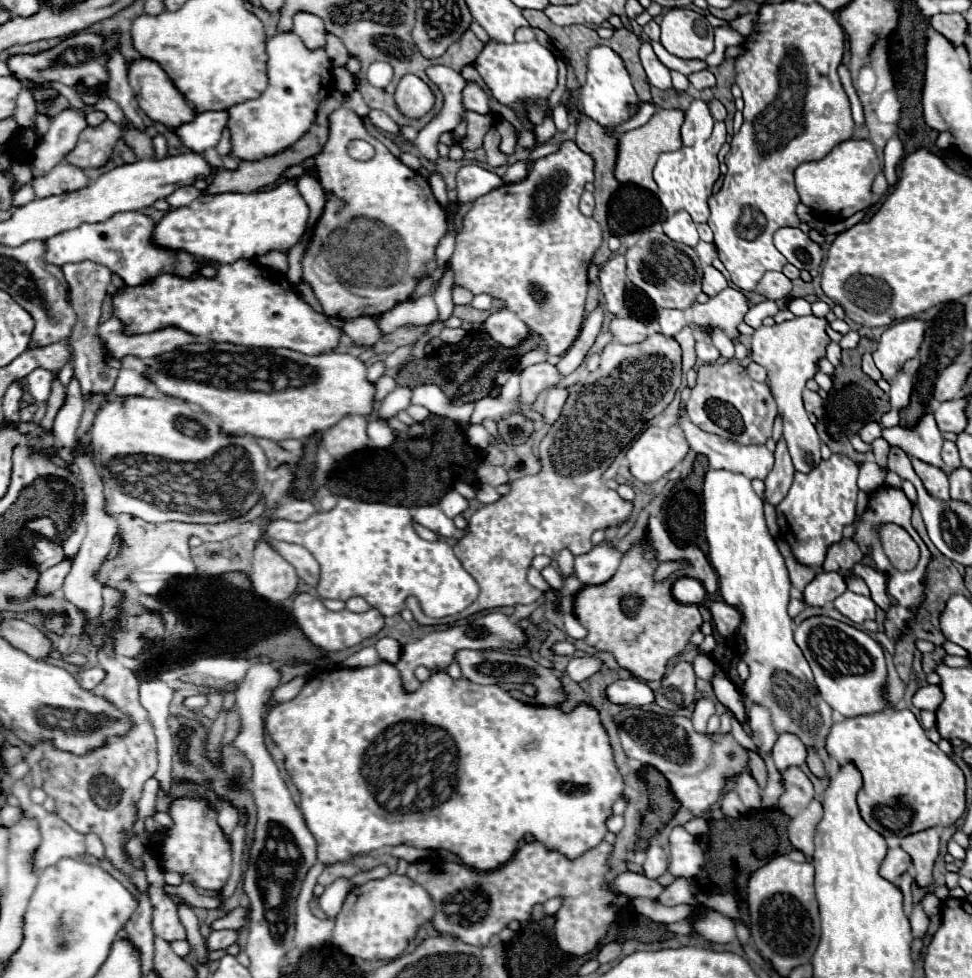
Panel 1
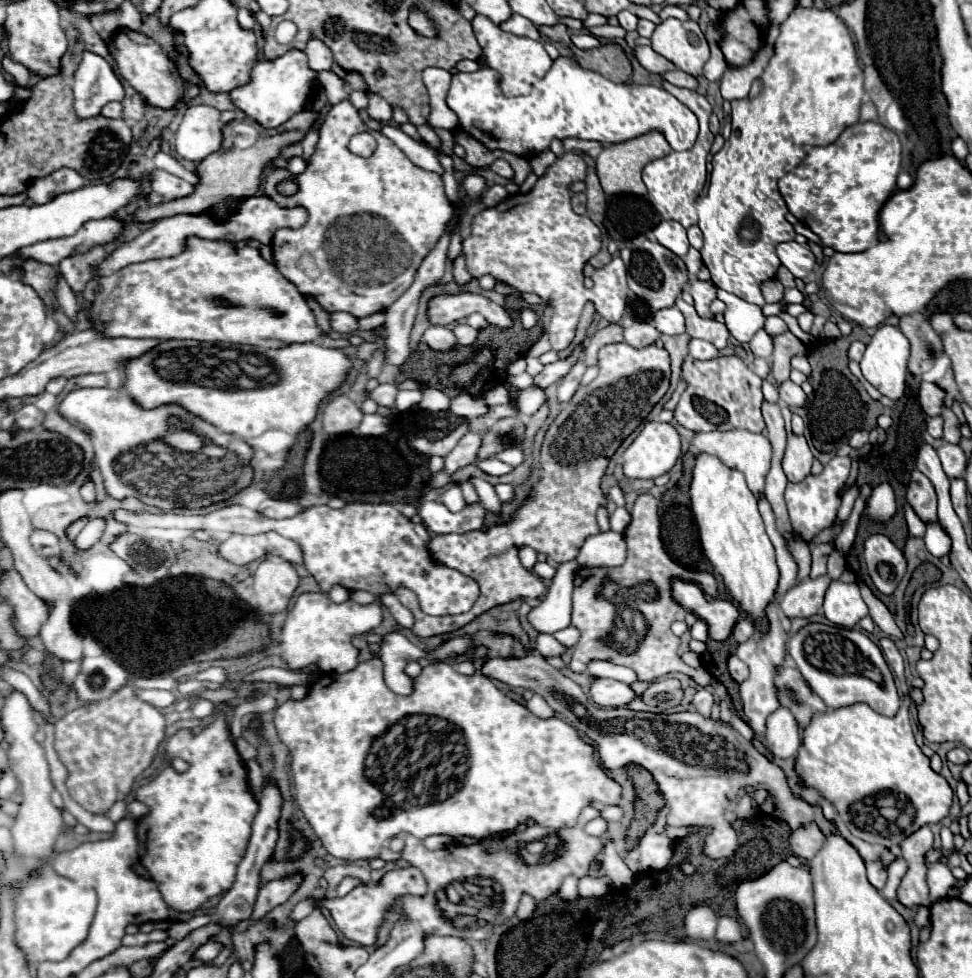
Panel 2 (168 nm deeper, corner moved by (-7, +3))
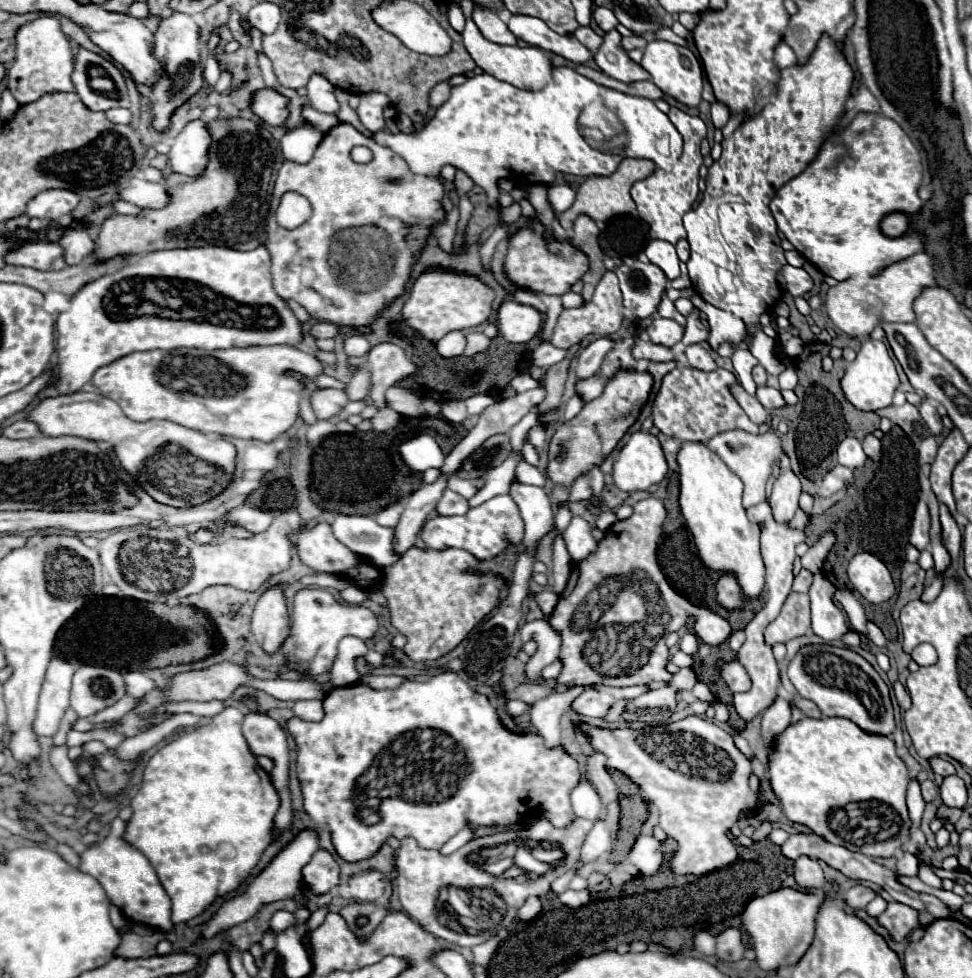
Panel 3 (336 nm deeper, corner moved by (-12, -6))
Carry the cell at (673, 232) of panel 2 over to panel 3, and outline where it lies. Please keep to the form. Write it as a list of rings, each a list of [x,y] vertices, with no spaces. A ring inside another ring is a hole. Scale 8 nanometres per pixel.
[[[651,240],[645,248],[645,254],[653,264],[657,264],[659,268],[663,268],[663,272],[667,272],[669,280],[675,280],[681,274],[681,270],[679,270],[681,260],[677,256],[675,244],[671,244],[667,240]]]

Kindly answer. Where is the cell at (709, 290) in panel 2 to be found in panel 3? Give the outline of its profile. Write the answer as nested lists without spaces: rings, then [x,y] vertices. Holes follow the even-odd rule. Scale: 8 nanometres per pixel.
[[[693,308],[693,312],[687,316],[687,326],[685,326],[685,336],[683,336],[683,344],[697,344],[709,338],[709,330],[707,326],[701,322],[701,312],[697,308]]]

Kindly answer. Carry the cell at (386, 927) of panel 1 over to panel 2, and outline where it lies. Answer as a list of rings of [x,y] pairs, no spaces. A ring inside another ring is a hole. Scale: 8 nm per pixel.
[[[408,867],[408,869],[394,869],[390,873],[386,873],[380,881],[380,885],[358,885],[356,889],[352,889],[346,897],[324,897],[318,901],[320,907],[326,907],[338,929],[344,933],[346,939],[358,943],[358,945],[374,945],[376,943],[376,929],[382,925],[382,919],[384,919],[384,911],[386,907],[390,907],[394,903],[396,897],[402,897],[402,895],[424,895],[426,893],[426,881],[422,877],[422,873],[414,867]]]

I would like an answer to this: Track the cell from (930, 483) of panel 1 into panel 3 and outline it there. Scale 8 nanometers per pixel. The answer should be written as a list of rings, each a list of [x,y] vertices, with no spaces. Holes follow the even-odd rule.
[[[919,500],[915,506],[913,514],[913,526],[911,526],[911,544],[917,546],[919,550],[929,546],[929,528],[931,528],[931,516],[929,516],[929,506]]]

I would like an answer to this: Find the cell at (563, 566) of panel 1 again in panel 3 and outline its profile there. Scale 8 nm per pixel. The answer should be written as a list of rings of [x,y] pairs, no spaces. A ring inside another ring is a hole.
[[[547,618],[525,622],[521,626],[519,634],[521,634],[523,642],[535,640],[539,644],[535,656],[531,656],[531,660],[527,662],[527,668],[525,668],[527,678],[535,680],[539,676],[539,672],[559,656],[561,634],[551,626],[551,622]]]

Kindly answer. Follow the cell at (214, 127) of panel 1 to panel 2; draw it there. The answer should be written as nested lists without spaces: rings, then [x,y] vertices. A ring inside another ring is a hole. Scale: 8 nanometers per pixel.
[[[190,105],[176,131],[174,149],[182,159],[202,161],[222,145],[220,111],[206,105]]]

